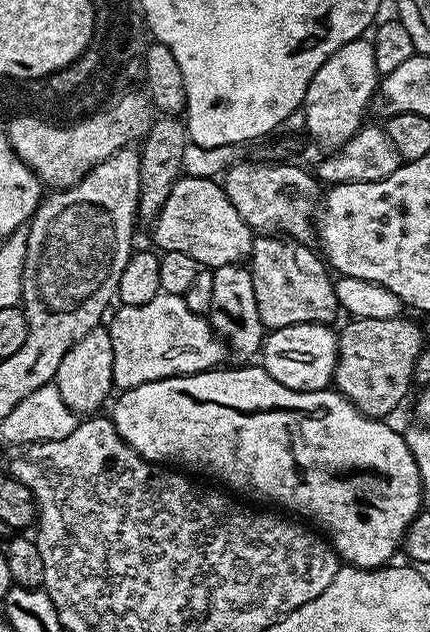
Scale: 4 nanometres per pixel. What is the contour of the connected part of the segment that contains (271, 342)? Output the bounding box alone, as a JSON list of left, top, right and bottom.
[260,323,338,391]

